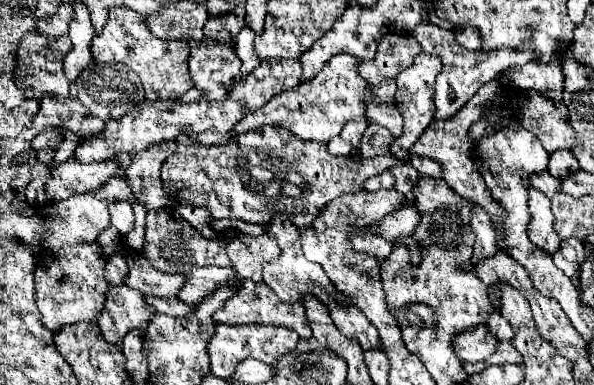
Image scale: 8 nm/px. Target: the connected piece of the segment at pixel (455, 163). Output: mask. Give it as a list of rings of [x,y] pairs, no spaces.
[[[493,79],[489,83],[485,83],[463,107],[461,111],[447,119],[447,121],[433,121],[433,125],[429,125],[425,129],[425,133],[419,137],[419,141],[411,147],[411,155],[423,155],[423,157],[429,157],[429,159],[435,159],[439,163],[443,163],[443,179],[447,181],[449,187],[453,187],[461,197],[465,197],[467,201],[475,203],[475,205],[481,205],[485,209],[485,213],[489,213],[489,219],[493,223],[499,223],[499,233],[503,233],[503,223],[505,223],[505,209],[501,209],[501,205],[497,205],[497,201],[493,201],[485,181],[481,181],[481,173],[477,173],[477,167],[475,167],[475,161],[471,159],[469,151],[471,151],[471,145],[469,145],[469,139],[467,139],[467,129],[471,127],[471,123],[475,123],[477,119],[483,117],[483,111],[487,105],[491,105],[495,99],[497,99],[497,93],[501,89],[501,81]]]

